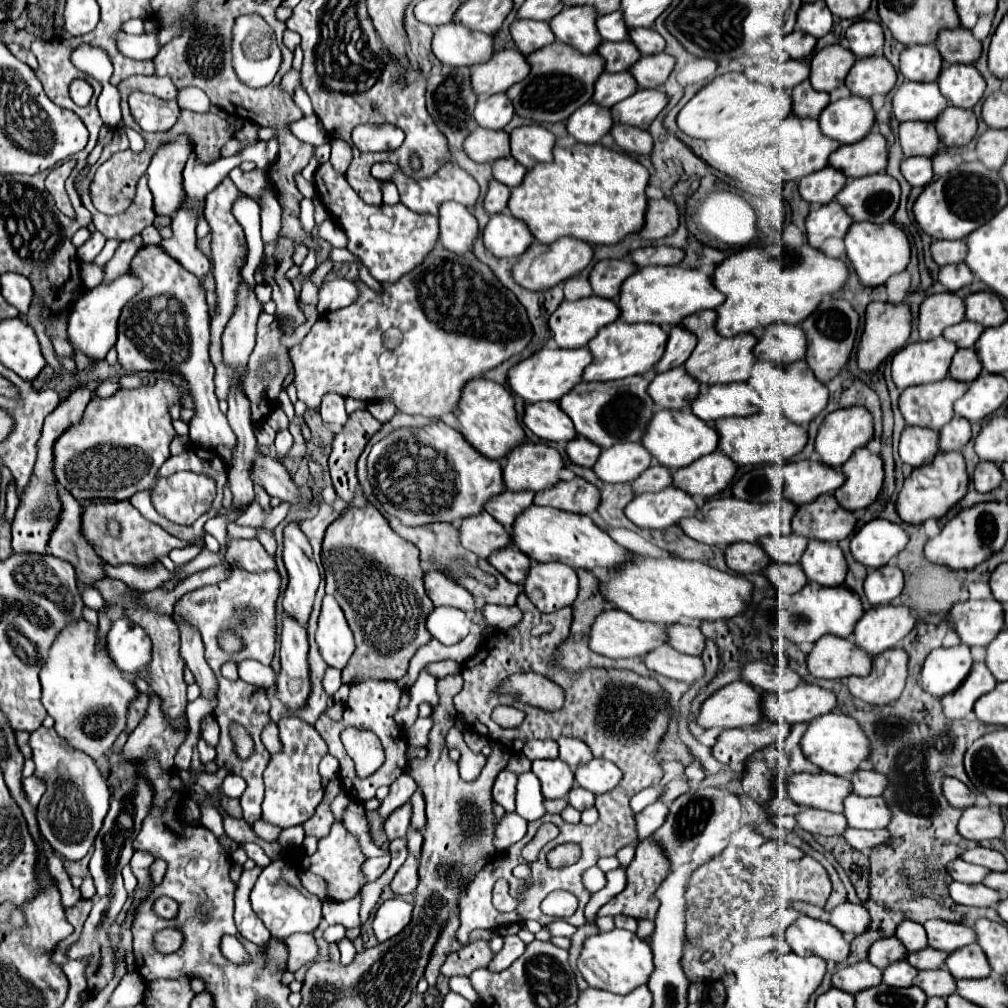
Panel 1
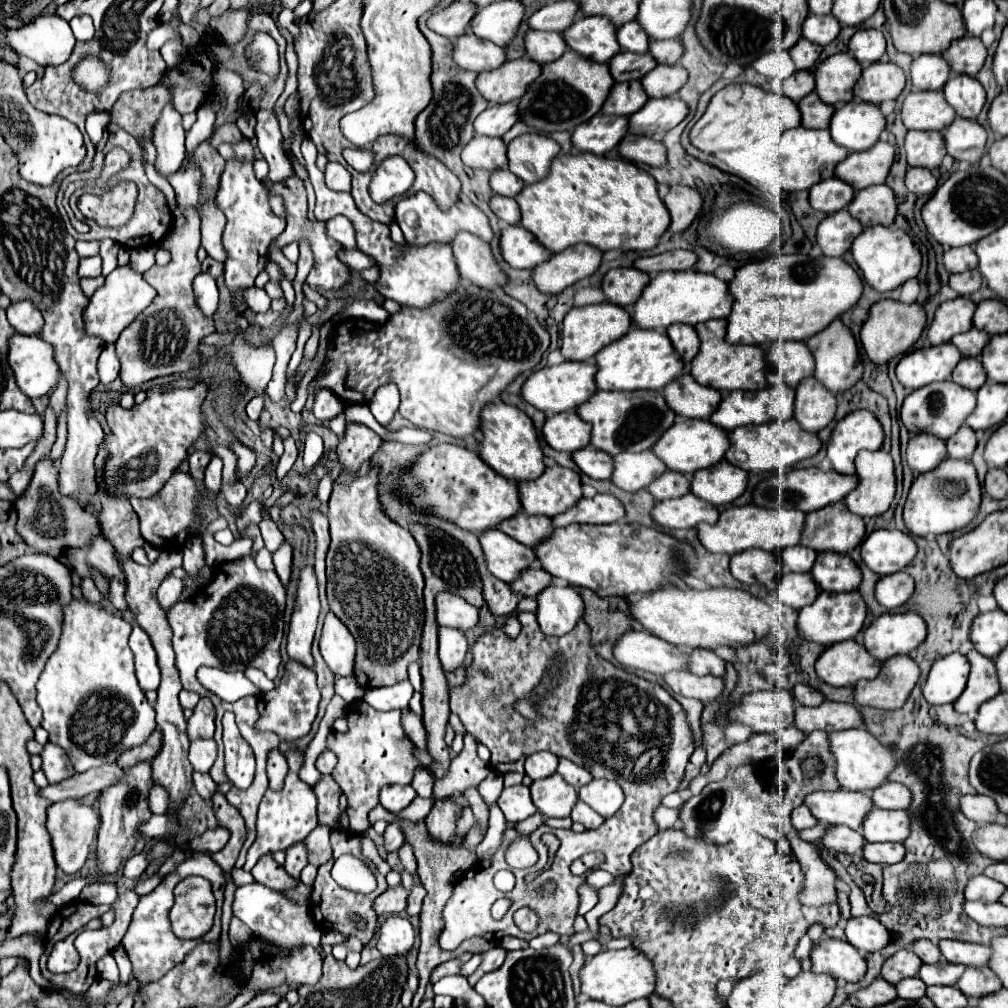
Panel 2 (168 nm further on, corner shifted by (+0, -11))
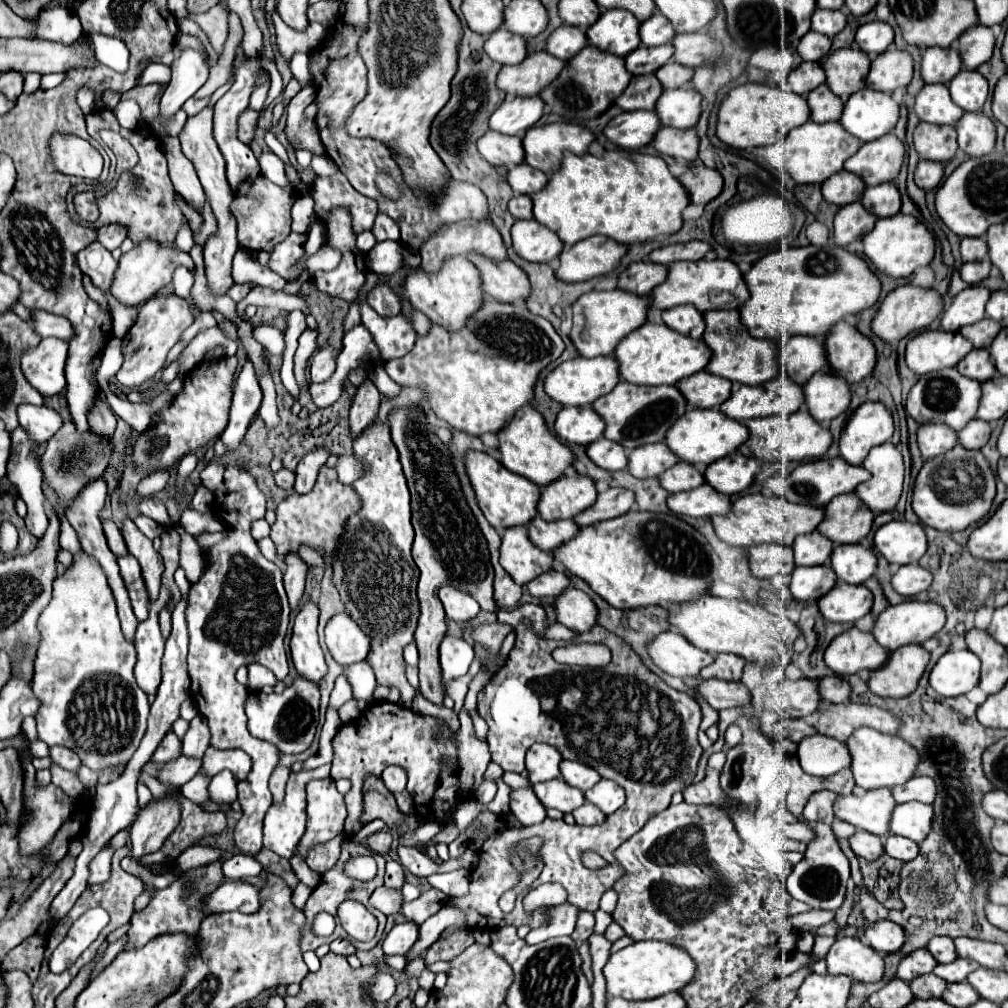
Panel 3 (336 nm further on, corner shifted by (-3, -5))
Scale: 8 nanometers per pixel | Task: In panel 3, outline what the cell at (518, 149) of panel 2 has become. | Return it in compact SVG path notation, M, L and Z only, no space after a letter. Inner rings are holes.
M555 122L547 126L533 126L523 138L525 164L551 176L559 168L563 152L585 154L591 140L593 134L577 124Z

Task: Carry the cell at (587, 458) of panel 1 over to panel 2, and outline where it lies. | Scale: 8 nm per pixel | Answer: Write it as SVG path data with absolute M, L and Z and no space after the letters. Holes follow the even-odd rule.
M594 446L576 450L572 454L572 458L578 464L578 468L594 480L608 480L614 472L614 458L608 452L602 452Z

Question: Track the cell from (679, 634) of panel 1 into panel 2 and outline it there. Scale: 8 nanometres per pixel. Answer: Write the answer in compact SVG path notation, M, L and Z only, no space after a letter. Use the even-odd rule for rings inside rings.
M690 650L690 672L696 676L724 676L726 662L712 650Z

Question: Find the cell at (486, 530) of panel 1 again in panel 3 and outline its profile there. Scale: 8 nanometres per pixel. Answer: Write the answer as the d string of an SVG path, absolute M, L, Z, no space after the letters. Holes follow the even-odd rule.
M511 526L503 532L499 562L519 586L525 586L539 574L551 570L553 554L533 546L525 526Z

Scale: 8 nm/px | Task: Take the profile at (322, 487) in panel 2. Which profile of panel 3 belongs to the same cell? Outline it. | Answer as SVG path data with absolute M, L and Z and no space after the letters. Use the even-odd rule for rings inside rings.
M351 454L351 456L341 456L341 458L337 460L335 470L337 470L337 480L339 480L341 484L351 484L355 478L361 476L359 464L357 464L357 460L355 460L353 454Z

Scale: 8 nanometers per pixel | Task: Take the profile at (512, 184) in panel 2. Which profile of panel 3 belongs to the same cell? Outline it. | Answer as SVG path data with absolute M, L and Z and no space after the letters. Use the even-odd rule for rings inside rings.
M517 164L517 166L509 168L507 182L515 194L533 194L533 192L541 190L541 186L545 186L547 176L535 168L531 168L529 164Z

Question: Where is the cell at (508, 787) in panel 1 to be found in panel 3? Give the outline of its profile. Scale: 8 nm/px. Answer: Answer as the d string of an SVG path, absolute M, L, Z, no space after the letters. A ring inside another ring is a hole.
M517 788L511 792L511 812L521 820L523 826L533 826L545 820L545 808L535 796L533 788Z

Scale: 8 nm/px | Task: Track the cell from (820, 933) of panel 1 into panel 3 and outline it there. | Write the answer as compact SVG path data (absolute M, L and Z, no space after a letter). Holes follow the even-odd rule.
M837 938L825 960L829 974L845 974L855 982L879 982L883 976L883 958L859 938Z

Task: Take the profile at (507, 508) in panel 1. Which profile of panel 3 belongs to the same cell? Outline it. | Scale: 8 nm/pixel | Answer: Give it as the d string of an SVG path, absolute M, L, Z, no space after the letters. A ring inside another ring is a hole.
M535 516L529 524L527 524L527 532L529 532L529 540L545 550L545 552L553 552L557 546L561 546L563 542L567 542L569 538L573 538L577 534L579 526L573 520L557 520L557 522L545 522L541 516Z

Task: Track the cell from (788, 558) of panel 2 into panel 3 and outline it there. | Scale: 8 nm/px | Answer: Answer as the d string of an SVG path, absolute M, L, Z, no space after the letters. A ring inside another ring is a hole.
M819 532L797 536L793 542L795 552L795 564L797 566L819 566L829 560L829 554L833 550L833 542L829 538L821 536Z

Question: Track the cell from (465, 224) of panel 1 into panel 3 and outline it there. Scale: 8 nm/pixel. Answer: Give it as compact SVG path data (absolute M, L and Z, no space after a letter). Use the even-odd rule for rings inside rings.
M469 254L469 260L477 264L481 274L481 288L487 298L497 302L521 302L529 296L529 280L527 274L513 262L493 262L491 258L477 258L477 254Z

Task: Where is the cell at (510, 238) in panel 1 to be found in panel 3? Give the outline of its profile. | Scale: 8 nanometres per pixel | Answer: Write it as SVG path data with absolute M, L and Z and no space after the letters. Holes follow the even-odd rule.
M515 220L511 228L513 250L527 262L551 262L561 250L563 242L537 220Z

